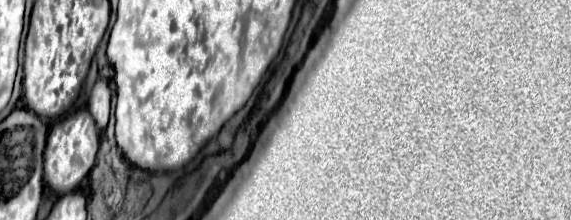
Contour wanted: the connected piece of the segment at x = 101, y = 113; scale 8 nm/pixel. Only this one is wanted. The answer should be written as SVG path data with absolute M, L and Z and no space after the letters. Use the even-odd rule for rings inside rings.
M99 79L93 87L91 97L89 97L89 113L93 115L93 119L101 131L109 123L109 113L111 113L109 103L111 103L111 89L103 79Z

